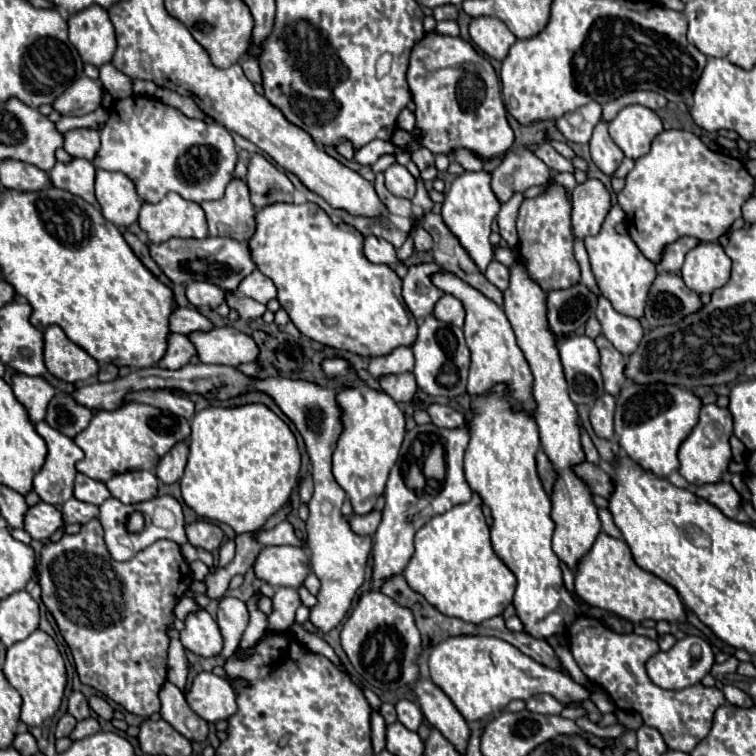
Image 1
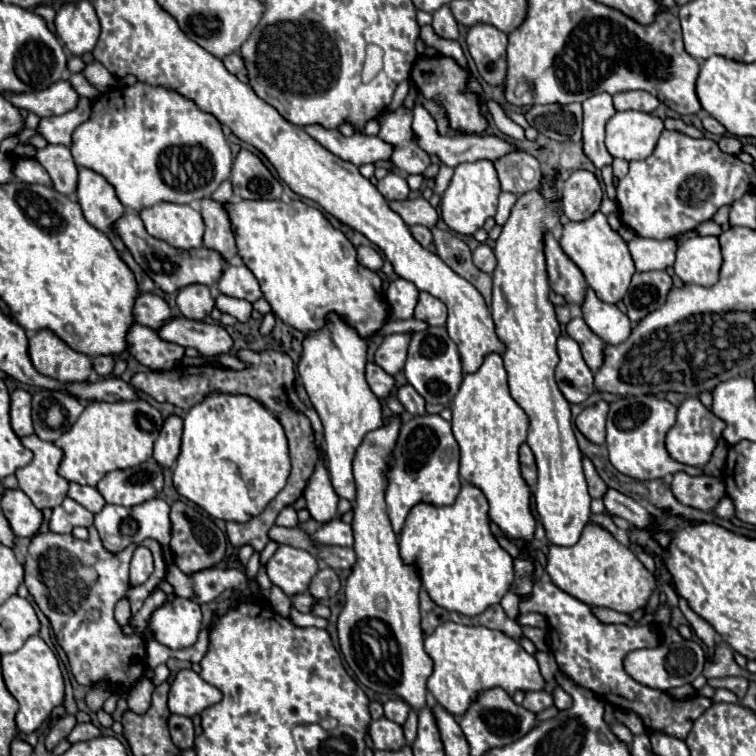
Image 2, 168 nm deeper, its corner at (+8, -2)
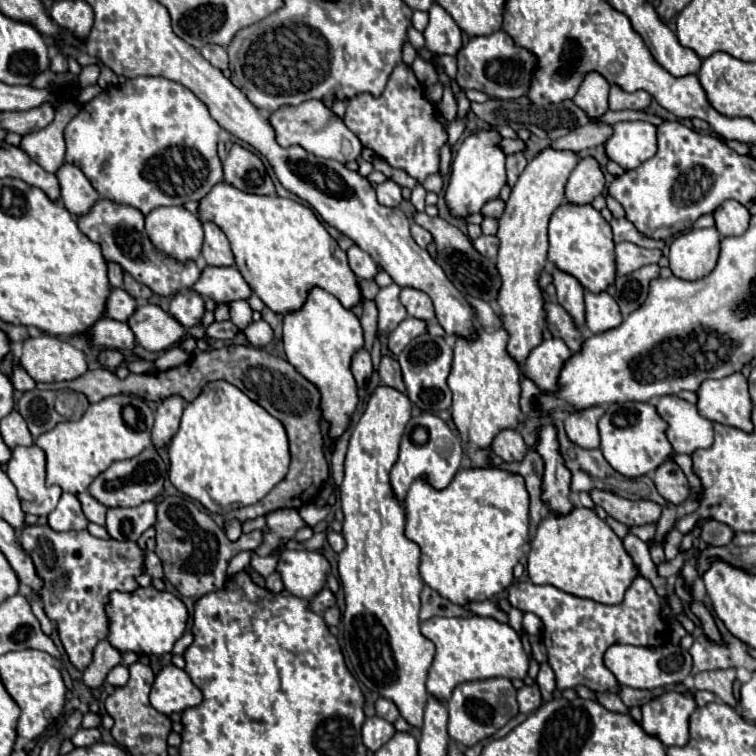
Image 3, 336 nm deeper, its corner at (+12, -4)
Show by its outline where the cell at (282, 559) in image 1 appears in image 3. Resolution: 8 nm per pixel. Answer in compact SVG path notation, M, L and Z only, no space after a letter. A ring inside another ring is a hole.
M286 549L278 557L276 571L280 573L284 589L290 595L312 599L324 587L330 565L318 551Z

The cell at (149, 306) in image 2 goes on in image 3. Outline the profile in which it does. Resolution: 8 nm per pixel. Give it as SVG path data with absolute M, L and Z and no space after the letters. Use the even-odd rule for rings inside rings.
M112 289L106 315L116 321L126 321L132 317L132 311L136 311L136 307L138 307L138 301L132 299L132 295L128 295L128 291Z

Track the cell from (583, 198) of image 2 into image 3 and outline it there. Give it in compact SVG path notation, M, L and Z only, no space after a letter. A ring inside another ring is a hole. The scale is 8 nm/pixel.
M592 157L582 159L568 177L566 203L588 205L604 189L604 175Z

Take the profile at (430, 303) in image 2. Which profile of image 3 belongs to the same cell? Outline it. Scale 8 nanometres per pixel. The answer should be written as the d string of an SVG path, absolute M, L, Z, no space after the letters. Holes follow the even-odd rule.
M404 287L400 293L400 301L406 307L408 315L414 319L422 319L422 321L434 321L436 313L432 307L432 299L428 299L428 295L424 295L424 291L412 289L412 287Z

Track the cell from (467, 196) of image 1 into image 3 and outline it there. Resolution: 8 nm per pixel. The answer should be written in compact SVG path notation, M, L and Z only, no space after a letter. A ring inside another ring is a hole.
M480 131L464 139L460 145L456 157L452 159L452 171L450 171L450 181L446 187L446 207L452 217L466 219L472 213L480 213L484 203L492 201L498 197L500 189L506 185L506 171L504 171L504 161L506 155L496 147L500 141L500 135L496 131Z

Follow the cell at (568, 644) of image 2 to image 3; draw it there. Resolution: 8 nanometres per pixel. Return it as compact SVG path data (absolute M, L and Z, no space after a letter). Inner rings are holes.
M636 577L620 605L600 605L592 599L564 593L552 585L534 585L530 581L512 583L508 587L508 599L512 607L522 613L530 611L542 619L548 663L556 673L556 687L560 691L584 685L590 691L618 693L620 683L604 665L604 651L616 643L642 647L660 647L668 643L668 625L658 615L662 599L646 577Z

